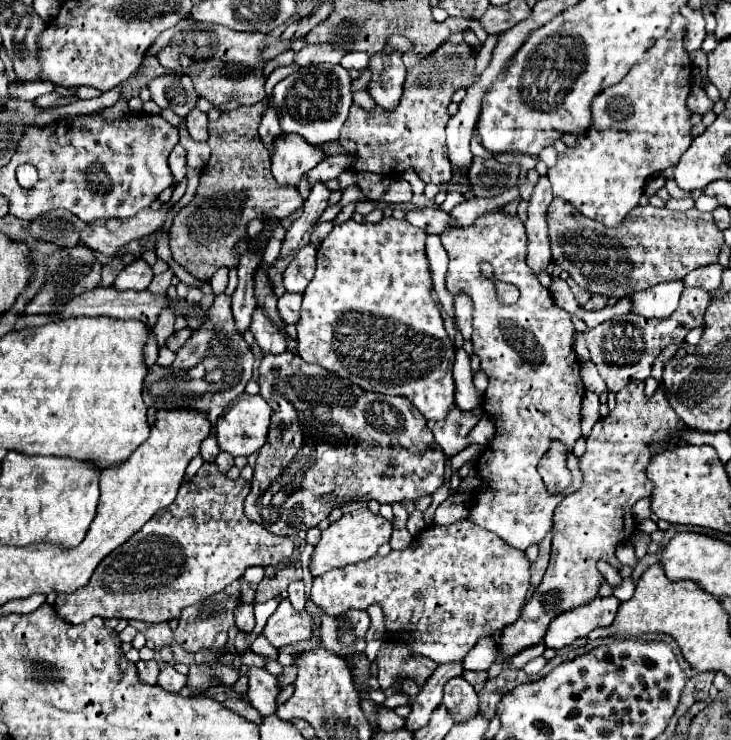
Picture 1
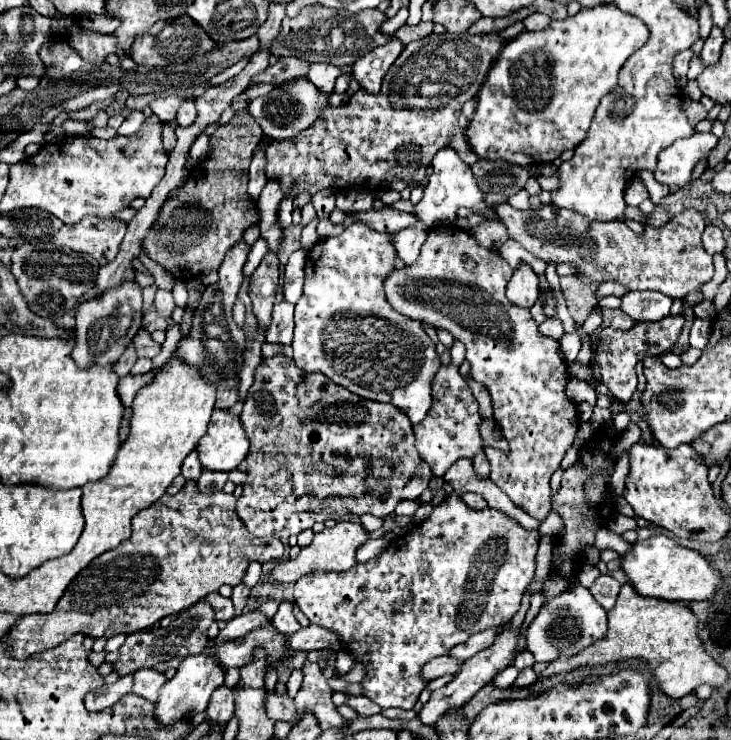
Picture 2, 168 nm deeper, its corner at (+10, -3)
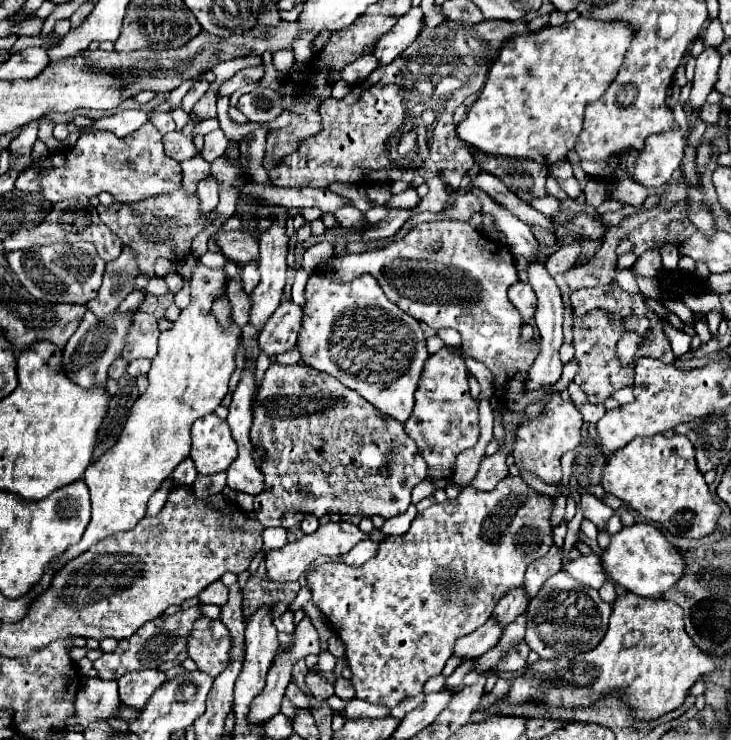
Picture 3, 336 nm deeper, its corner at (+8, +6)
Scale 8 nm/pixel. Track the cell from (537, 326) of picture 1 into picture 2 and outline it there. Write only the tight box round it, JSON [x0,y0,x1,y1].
[384,226,578,520]

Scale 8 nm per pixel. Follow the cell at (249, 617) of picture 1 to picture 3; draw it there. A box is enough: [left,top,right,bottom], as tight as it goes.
[198,581,228,605]

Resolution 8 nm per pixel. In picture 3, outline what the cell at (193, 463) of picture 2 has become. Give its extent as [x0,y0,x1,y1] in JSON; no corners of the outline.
[172,457,196,485]

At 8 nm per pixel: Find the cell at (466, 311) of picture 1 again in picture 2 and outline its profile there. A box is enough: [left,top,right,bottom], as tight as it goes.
[414,342,482,476]

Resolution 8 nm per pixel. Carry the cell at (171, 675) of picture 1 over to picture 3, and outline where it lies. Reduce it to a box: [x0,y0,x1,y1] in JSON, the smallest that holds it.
[118,669,166,709]

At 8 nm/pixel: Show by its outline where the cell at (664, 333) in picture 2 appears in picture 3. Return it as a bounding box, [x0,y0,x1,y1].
[616,331,646,369]

